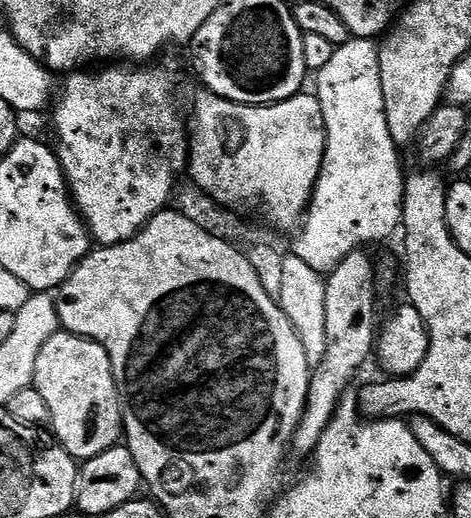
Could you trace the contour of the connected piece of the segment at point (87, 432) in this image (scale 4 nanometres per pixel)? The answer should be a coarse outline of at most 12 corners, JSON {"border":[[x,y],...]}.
{"border":[[64,331],[32,388],[78,462],[122,440],[121,396],[99,343]]}

